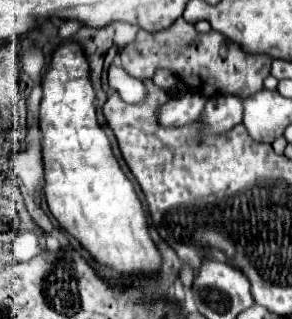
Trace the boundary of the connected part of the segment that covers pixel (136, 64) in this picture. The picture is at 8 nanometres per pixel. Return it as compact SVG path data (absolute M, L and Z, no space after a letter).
M183 18L175 20L171 28L159 32L139 30L137 38L129 42L121 52L123 70L139 80L149 80L157 72L157 68L169 70L177 78L199 78L201 84L211 84L215 90L207 90L207 96L223 94L223 96L251 96L263 88L263 80L271 68L271 56L263 54L245 54L243 46L235 44L235 40L221 36L221 32L197 32L193 24Z

